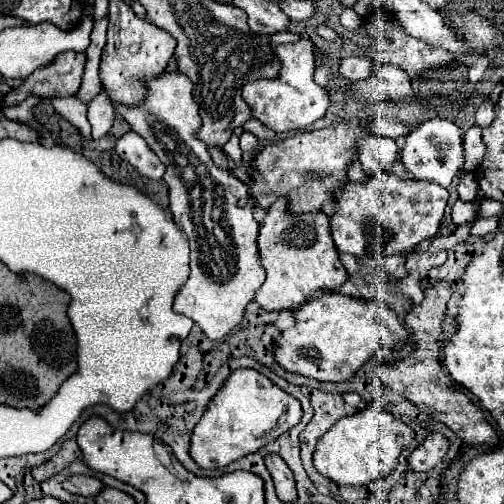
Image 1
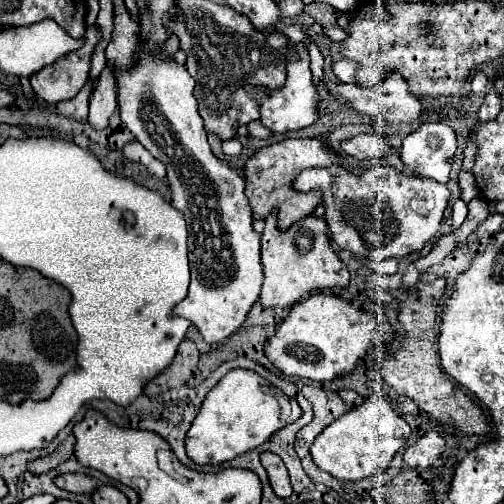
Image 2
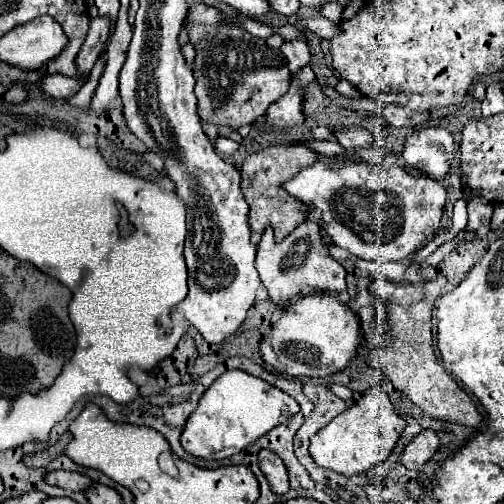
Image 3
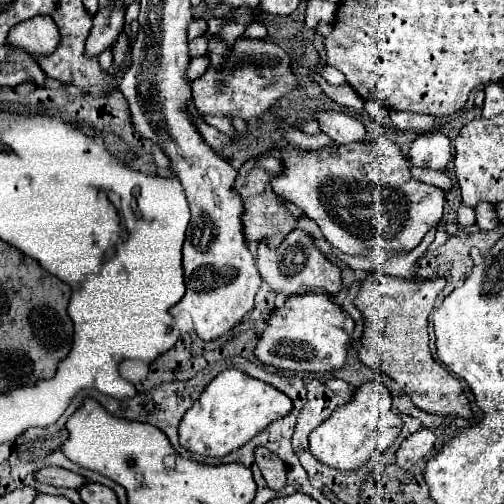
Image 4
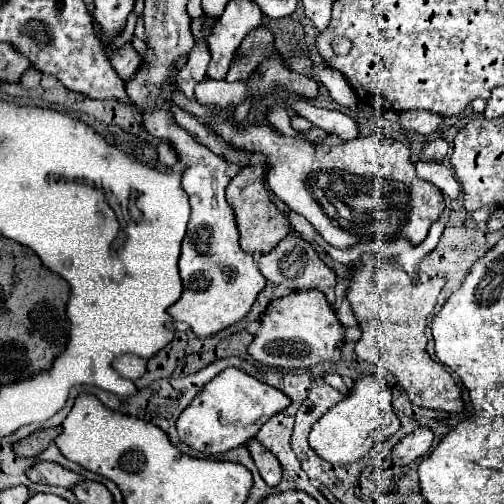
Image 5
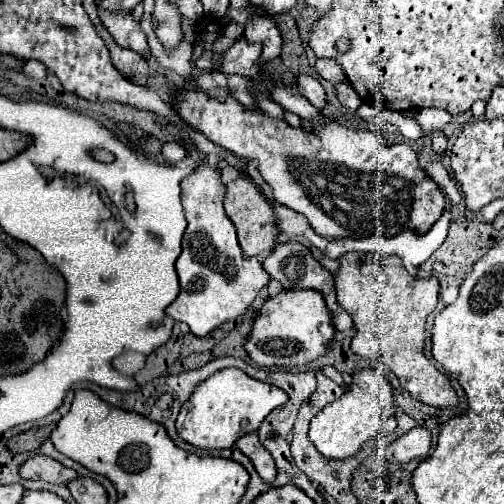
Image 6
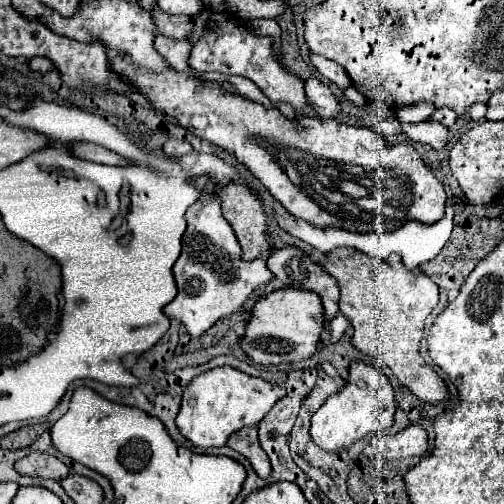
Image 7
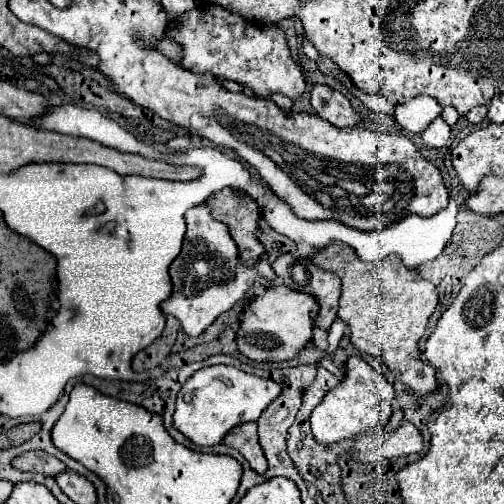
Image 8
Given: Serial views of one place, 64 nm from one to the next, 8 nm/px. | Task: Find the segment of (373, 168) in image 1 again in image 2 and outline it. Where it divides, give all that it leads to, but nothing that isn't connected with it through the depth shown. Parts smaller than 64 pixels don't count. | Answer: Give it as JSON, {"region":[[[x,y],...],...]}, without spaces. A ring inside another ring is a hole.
{"region":[[[362,132],[356,134],[352,138],[346,138],[342,142],[342,150],[350,156],[356,158],[378,158],[378,156],[386,156],[386,152],[390,150],[388,142],[380,136],[380,134],[372,134],[372,132]]]}

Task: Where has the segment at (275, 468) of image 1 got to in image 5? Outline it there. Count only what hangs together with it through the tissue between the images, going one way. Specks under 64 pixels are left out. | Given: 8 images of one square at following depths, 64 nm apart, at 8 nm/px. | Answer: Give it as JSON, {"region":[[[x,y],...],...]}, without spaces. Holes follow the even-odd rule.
{"region":[[[254,438],[248,440],[246,448],[248,448],[250,456],[254,458],[254,464],[256,464],[260,476],[264,478],[264,482],[266,482],[268,486],[276,486],[276,484],[280,482],[280,478],[282,478],[282,468],[280,468],[278,458],[276,458],[272,452],[268,452],[268,450],[266,450],[258,440],[254,440]]]}

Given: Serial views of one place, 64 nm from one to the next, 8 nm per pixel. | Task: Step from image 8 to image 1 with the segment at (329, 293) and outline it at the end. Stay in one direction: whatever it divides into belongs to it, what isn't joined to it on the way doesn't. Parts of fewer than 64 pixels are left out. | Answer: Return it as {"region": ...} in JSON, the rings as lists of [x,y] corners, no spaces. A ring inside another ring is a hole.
{"region":[[[280,198],[266,210],[264,226],[260,228],[260,234],[258,234],[258,248],[260,248],[262,266],[266,268],[266,280],[260,286],[260,290],[256,292],[254,300],[260,308],[264,308],[268,312],[296,310],[306,300],[310,300],[316,290],[332,290],[336,286],[342,286],[348,280],[348,272],[342,266],[342,262],[338,260],[338,252],[336,252],[334,240],[330,236],[328,216],[322,214],[322,212],[308,212],[308,214],[300,214],[300,216],[288,216],[286,210],[284,210],[286,204],[288,204],[286,198]]]}

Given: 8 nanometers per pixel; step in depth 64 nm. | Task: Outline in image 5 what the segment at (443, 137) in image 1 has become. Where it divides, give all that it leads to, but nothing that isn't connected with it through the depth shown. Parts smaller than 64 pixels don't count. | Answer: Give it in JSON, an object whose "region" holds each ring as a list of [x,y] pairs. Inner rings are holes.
{"region":[[[438,137],[424,146],[424,156],[422,156],[422,158],[424,158],[424,160],[436,160],[436,162],[442,162],[444,156],[447,155],[447,152],[448,143],[445,139]]]}

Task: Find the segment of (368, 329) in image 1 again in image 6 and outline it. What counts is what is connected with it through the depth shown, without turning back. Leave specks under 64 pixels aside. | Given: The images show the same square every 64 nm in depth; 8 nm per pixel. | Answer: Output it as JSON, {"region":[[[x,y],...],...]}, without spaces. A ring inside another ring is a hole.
{"region":[[[284,290],[272,298],[268,298],[262,308],[258,310],[252,332],[248,336],[248,342],[244,344],[244,350],[258,366],[304,366],[318,356],[322,356],[328,350],[328,342],[336,334],[332,326],[332,316],[324,304],[324,298],[316,290]]]}

